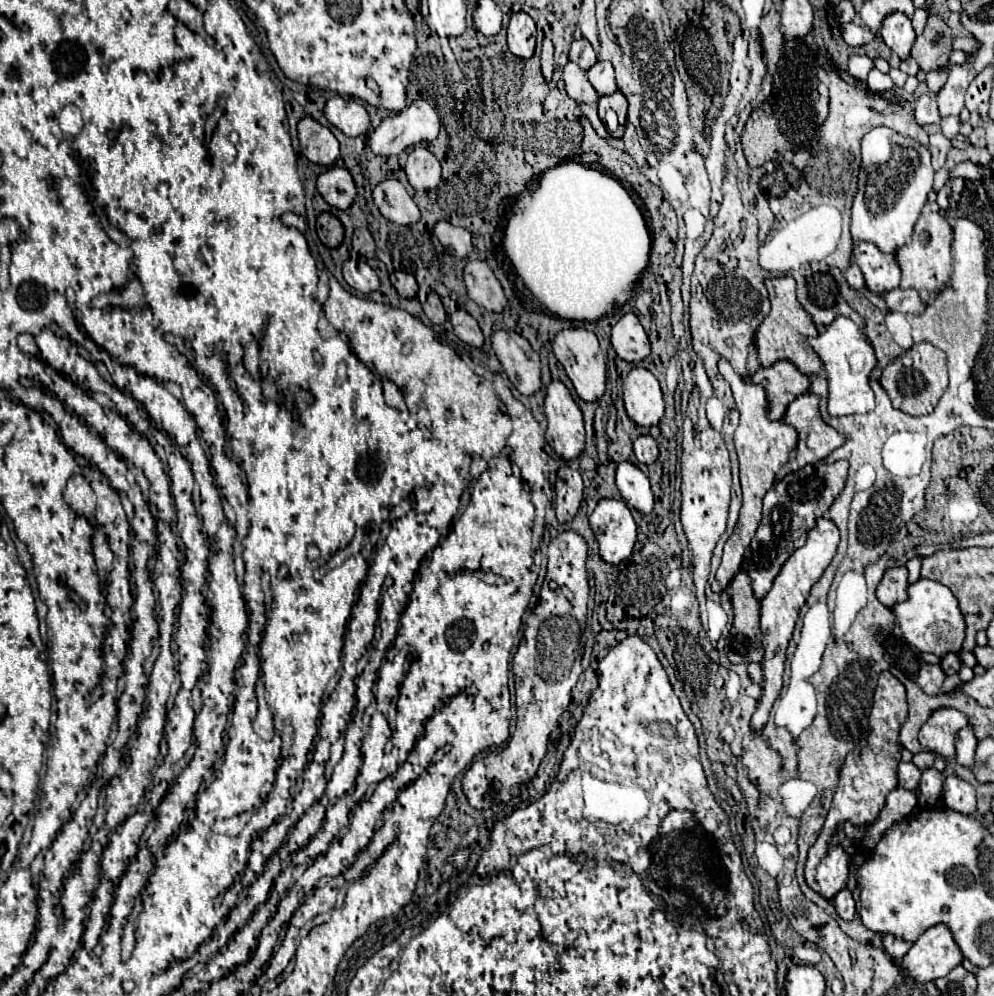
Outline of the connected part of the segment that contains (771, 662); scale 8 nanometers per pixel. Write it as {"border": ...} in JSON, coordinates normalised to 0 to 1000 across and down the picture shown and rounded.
{"border":[[[829,520],[821,522],[821,530],[813,532],[811,546],[797,554],[797,558],[791,562],[791,566],[787,568],[787,572],[779,580],[779,586],[777,586],[775,594],[765,602],[765,633],[767,633],[767,647],[769,647],[769,661],[767,661],[769,687],[767,687],[767,699],[763,701],[761,715],[759,715],[757,723],[755,723],[755,731],[759,735],[763,735],[763,733],[767,733],[771,729],[771,723],[773,723],[773,717],[777,713],[777,707],[779,707],[779,703],[783,701],[783,697],[787,693],[789,655],[791,655],[793,643],[795,643],[795,639],[799,635],[799,627],[803,622],[803,612],[811,604],[813,592],[817,590],[817,586],[827,578],[827,574],[835,566],[843,544],[845,544],[845,536],[843,536],[843,530],[839,528],[839,524],[829,522]]]}

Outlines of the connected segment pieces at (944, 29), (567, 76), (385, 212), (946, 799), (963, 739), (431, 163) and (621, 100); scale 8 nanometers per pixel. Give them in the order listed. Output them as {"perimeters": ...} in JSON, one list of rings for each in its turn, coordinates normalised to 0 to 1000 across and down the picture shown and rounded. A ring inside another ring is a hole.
{"perimeters":[[[[944,14],[934,16],[934,24],[928,36],[922,38],[918,46],[918,58],[924,66],[934,72],[946,66],[954,66],[954,56],[958,52],[958,32]]],[[[571,62],[571,64],[567,66],[565,80],[567,80],[569,94],[571,94],[575,100],[579,100],[581,104],[584,104],[584,102],[588,102],[588,104],[600,104],[600,102],[602,102],[600,90],[598,90],[596,84],[592,82],[590,72],[581,68],[581,64]]],[[[398,179],[382,183],[374,191],[374,199],[382,215],[396,225],[416,225],[423,219],[421,207],[414,203],[408,189]]],[[[954,779],[948,789],[946,805],[966,817],[982,815],[982,793],[964,779]]],[[[972,729],[962,739],[962,765],[968,769],[978,769],[980,765],[980,753],[982,753],[982,741],[978,735],[978,729]]],[[[419,147],[410,155],[408,177],[416,191],[433,191],[443,185],[443,163],[427,147]]],[[[618,92],[614,96],[606,96],[604,98],[604,118],[614,108],[622,114],[622,122],[624,122],[624,129],[618,135],[618,139],[626,139],[626,131],[628,131],[628,122],[630,122],[630,108],[632,108],[632,102],[630,102],[630,98],[628,98],[626,92]]]]}

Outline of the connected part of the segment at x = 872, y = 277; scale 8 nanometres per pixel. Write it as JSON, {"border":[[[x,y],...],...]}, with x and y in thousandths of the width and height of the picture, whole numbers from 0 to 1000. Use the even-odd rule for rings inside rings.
{"border":[[[859,243],[857,263],[865,267],[871,289],[879,295],[889,295],[905,285],[905,269],[899,255],[887,253],[875,243]]]}

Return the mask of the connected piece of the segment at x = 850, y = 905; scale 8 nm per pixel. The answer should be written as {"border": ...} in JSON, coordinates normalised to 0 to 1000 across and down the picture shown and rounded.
{"border":[[[845,894],[839,902],[837,902],[837,908],[841,912],[841,918],[847,922],[847,924],[859,924],[861,920],[861,914],[859,914],[859,904],[857,904],[857,896],[855,894]]]}

